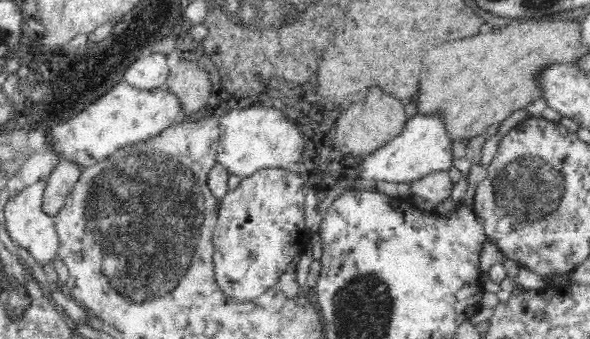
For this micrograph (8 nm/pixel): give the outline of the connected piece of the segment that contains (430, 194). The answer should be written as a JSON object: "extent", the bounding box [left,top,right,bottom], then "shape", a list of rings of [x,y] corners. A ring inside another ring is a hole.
{"extent":[410,170,453,203],"shape":[[[440,170],[422,176],[416,181],[412,181],[410,191],[412,191],[413,198],[418,201],[428,201],[432,203],[439,203],[450,197],[453,189],[452,182],[450,182],[449,172]]]}

